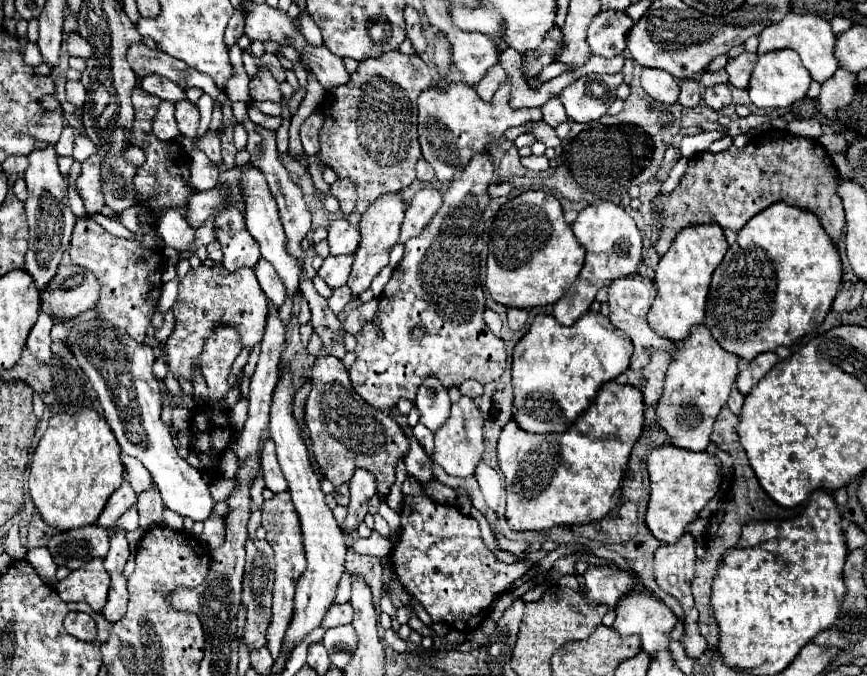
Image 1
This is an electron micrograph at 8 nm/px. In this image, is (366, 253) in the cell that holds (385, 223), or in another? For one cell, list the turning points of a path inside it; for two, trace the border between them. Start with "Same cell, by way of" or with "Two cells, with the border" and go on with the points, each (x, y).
Same cell, by way of (374, 238)

